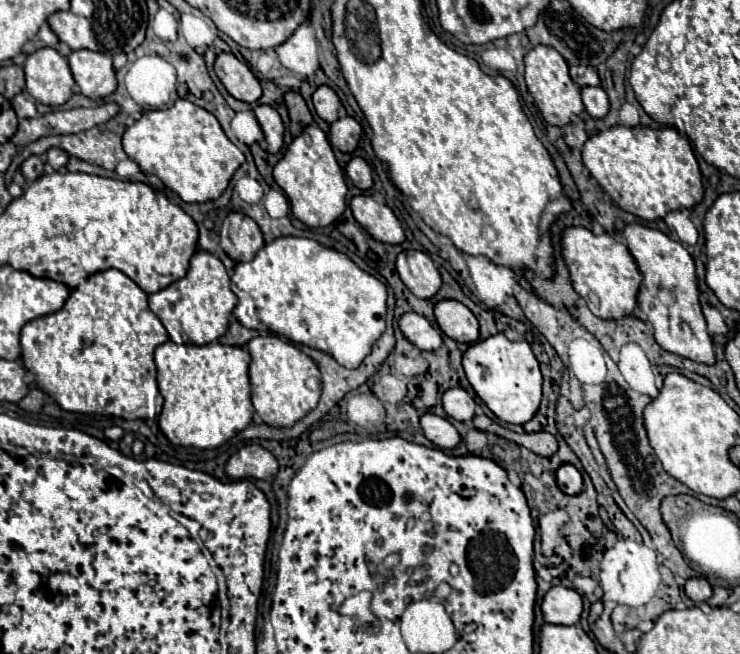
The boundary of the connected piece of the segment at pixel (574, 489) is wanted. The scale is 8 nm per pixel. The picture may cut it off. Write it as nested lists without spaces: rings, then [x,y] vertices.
[[[565,463],[565,465],[561,465],[557,469],[557,483],[559,483],[563,493],[577,495],[581,491],[581,487],[583,487],[583,477],[581,477],[581,473],[573,465]]]

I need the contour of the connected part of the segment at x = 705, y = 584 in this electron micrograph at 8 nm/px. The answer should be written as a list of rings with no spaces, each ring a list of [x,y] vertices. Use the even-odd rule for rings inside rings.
[[[691,577],[685,583],[685,595],[695,603],[707,601],[711,597],[711,583],[703,577]]]

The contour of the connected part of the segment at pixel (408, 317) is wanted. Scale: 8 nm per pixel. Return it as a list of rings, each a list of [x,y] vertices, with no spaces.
[[[411,311],[411,313],[403,313],[403,317],[399,319],[399,329],[403,331],[403,335],[419,349],[423,351],[433,351],[439,349],[443,339],[441,333],[419,313]]]

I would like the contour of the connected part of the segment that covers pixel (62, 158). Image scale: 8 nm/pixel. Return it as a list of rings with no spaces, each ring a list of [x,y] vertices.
[[[53,147],[53,149],[47,151],[47,163],[49,163],[55,171],[61,171],[61,169],[67,165],[67,159],[69,159],[69,155],[67,155],[63,149]]]

